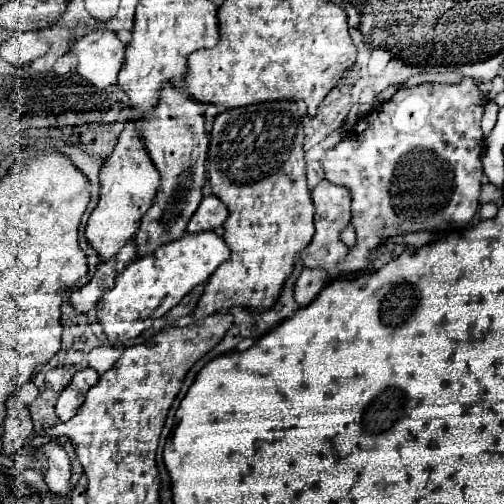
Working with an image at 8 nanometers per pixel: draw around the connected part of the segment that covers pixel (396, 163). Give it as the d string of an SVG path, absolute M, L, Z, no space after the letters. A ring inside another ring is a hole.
M464 77L460 83L420 83L416 87L406 87L406 89L400 89L394 93L394 97L386 103L380 103L370 115L366 115L364 119L360 119L352 133L342 139L336 147L328 149L322 157L322 167L324 167L324 175L326 175L326 181L334 183L334 185L342 185L350 191L350 197L352 197L352 225L354 225L354 231L356 231L356 245L350 249L348 257L340 263L340 273L342 275L348 275L348 273L358 273L358 271L364 271L366 265L368 265L368 257L370 257L370 251L380 247L384 239L392 237L392 235L398 235L398 233L408 233L408 231L440 231L440 229L446 229L450 225L456 225L456 227L466 227L476 211L480 209L480 187L482 187L482 177L484 177L484 171L482 171L482 149L484 149L484 137L482 137L482 129L480 129L480 119L482 119L482 113L484 113L484 107L488 103L486 95L480 91L480 81L472 79L472 77Z

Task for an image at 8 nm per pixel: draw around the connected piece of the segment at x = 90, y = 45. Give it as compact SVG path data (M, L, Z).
M88 31L70 41L70 53L76 55L76 71L98 89L106 89L118 81L124 57L124 43L114 31Z

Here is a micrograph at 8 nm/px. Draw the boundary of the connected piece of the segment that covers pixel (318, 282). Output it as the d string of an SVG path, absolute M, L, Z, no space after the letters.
M304 269L294 283L294 299L300 307L306 307L326 285L328 275L322 269Z

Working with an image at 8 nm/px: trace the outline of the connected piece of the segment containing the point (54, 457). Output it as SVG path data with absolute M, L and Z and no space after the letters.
M48 437L48 441L42 445L42 453L48 461L48 471L46 471L46 483L48 483L48 489L58 495L58 497L64 497L66 503L70 503L70 485L68 485L68 479L70 479L70 459L64 451L64 447L58 443L58 437Z

